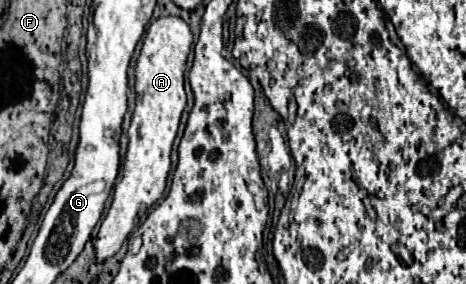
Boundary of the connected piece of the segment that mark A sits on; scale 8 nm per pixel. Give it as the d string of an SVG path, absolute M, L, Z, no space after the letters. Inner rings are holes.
M164 16L154 20L144 36L142 52L136 60L136 108L128 130L130 144L124 160L122 180L114 186L112 206L102 220L94 242L96 264L106 262L122 248L128 234L140 222L140 216L164 194L170 172L170 152L178 132L182 110L186 106L184 72L190 48L192 32L188 24L176 16Z

